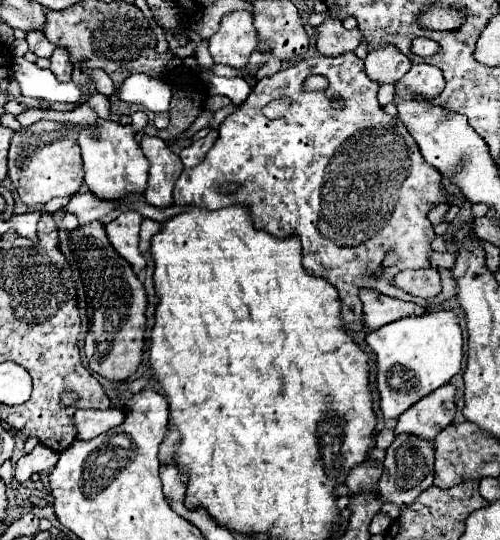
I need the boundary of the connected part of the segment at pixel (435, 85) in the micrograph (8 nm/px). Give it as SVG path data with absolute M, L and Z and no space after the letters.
M427 63L413 65L395 83L395 89L399 95L403 95L403 97L425 97L425 99L437 97L443 87L445 87L445 79L443 79L441 69L427 65Z

